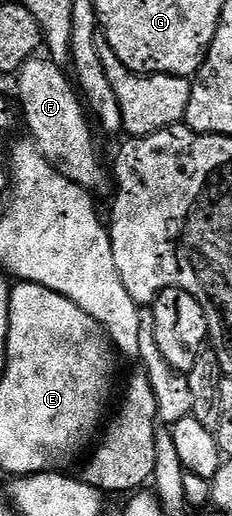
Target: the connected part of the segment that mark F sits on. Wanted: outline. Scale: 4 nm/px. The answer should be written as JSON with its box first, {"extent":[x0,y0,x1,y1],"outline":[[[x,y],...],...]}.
{"extent":[16,55,112,194],"outline":[[[35,55],[23,63],[16,74],[16,80],[16,101],[20,106],[21,120],[30,128],[29,138],[38,145],[44,159],[60,175],[66,176],[90,194],[109,194],[112,189],[111,170],[102,166],[102,157],[98,154],[97,143],[94,142],[95,130],[92,128],[91,118],[67,70],[50,60],[49,56]]]}

